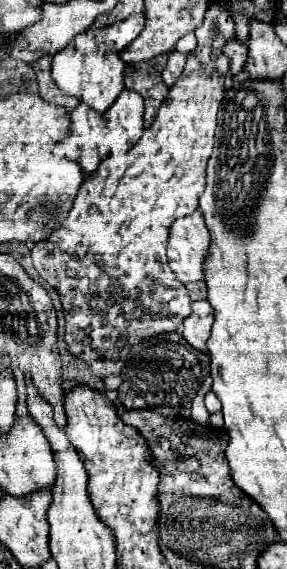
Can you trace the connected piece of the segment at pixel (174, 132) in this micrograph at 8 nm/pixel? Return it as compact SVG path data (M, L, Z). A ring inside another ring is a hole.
M196 48L194 52L188 54L186 58L186 68L184 68L184 80L178 80L170 90L168 96L162 102L162 108L158 110L152 126L148 126L142 134L142 138L138 140L138 144L134 144L132 150L128 150L124 156L110 156L106 160L100 162L98 170L94 174L90 174L84 184L80 186L74 206L68 212L68 218L64 220L64 224L48 238L42 240L38 244L34 244L32 248L32 264L36 268L36 272L60 294L60 302L64 306L64 318L66 318L66 344L70 348L70 352L74 356L80 356L82 360L86 360L94 372L94 376L98 378L106 378L110 374L118 374L124 366L124 358L128 356L132 344L138 344L144 338L152 338L158 336L162 332L172 332L178 328L178 324L190 316L190 298L188 292L184 288L182 282L178 282L178 278L174 278L174 272L168 266L168 258L166 258L166 240L168 240L168 230L172 226L172 222L180 216L190 214L194 208L198 208L198 196L204 190L204 178L206 178L206 162L210 158L212 146L214 146L214 130L216 130L216 114L218 108L222 104L224 98L224 78L230 70L230 60L226 58L226 54L222 50L210 50L210 48Z

